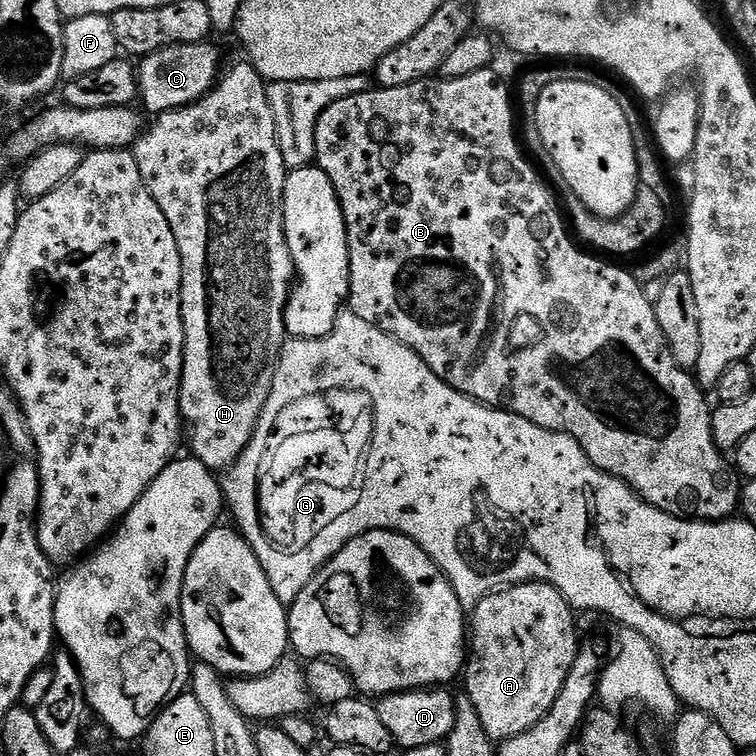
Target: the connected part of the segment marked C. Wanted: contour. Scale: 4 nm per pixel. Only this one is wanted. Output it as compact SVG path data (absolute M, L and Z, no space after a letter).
M212 42L166 46L143 57L139 64L138 100L139 103L144 103L152 114L172 112L176 108L188 108L197 104L222 75L220 52Z

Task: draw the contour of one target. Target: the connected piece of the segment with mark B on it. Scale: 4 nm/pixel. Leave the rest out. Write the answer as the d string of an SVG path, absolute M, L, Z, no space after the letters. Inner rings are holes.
M487 67L478 70L478 74L466 74L466 78L429 78L397 88L376 86L350 98L335 100L318 118L314 134L314 164L323 170L326 178L330 178L338 194L348 235L347 307L358 314L358 318L377 324L386 334L414 350L414 354L421 356L426 366L430 366L438 378L447 380L454 390L490 408L501 408L504 412L526 418L551 432L570 434L598 470L631 486L650 506L671 516L693 520L715 522L735 517L742 504L742 480L733 465L724 461L725 453L714 442L713 409L710 404L708 408L704 401L705 389L700 387L691 371L680 368L678 362L674 362L674 354L670 354L662 326L658 326L656 309L631 271L627 267L615 268L607 264L612 262L599 255L576 249L577 241L566 227L557 197L530 160L528 165L527 158L520 153L516 124L512 121L513 93L512 96L508 93L503 78L492 71L491 67ZM524 316L529 316L544 331L544 336L538 337L529 348L508 352L508 331L518 331L524 324Z

